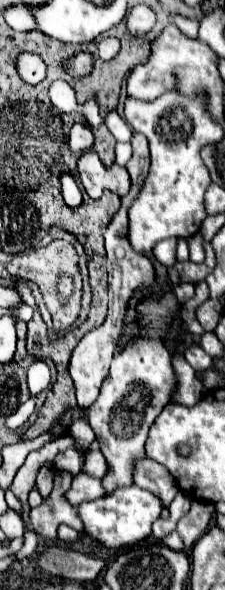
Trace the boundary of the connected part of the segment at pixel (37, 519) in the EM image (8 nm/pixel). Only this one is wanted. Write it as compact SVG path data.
M58 471L54 477L54 489L50 497L40 507L30 511L30 521L42 539L56 539L56 529L60 523L66 523L76 531L82 531L82 523L76 515L76 509L64 499L64 493L68 491L72 479L72 473Z

